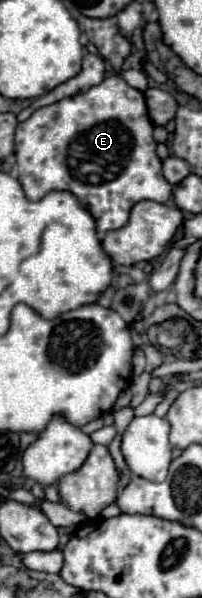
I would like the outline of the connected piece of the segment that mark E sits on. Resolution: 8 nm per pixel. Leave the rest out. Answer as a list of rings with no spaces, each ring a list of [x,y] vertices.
[[[120,75],[106,77],[100,85],[94,85],[86,93],[66,97],[54,105],[40,107],[30,119],[16,127],[16,165],[18,179],[30,201],[40,201],[54,189],[72,191],[94,215],[98,231],[120,229],[130,209],[144,199],[166,203],[172,197],[172,185],[162,175],[162,161],[156,155],[156,141],[152,137],[152,123],[144,95],[130,87]]]

